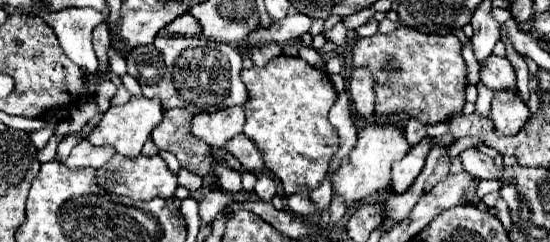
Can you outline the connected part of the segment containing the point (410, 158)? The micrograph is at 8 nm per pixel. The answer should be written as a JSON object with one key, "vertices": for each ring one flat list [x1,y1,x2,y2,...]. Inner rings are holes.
{"vertices":[[426,137,422,143,412,147,402,161,394,163,394,167,392,167,392,191,404,193,416,181,416,177,424,169,424,161,426,161,428,151,430,151,430,137]]}

